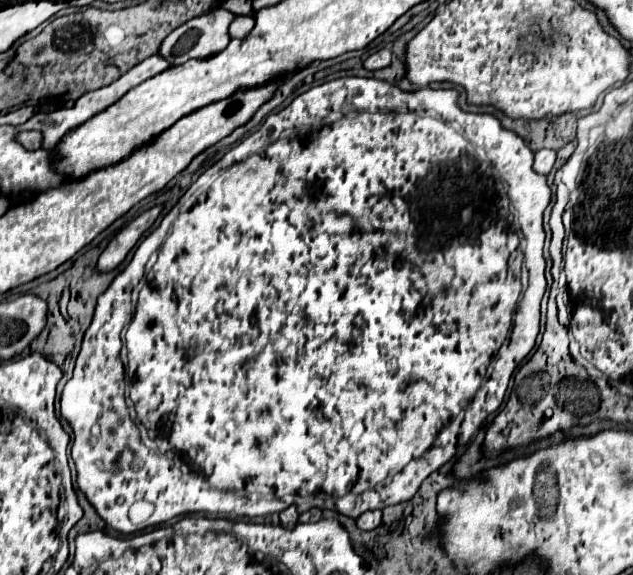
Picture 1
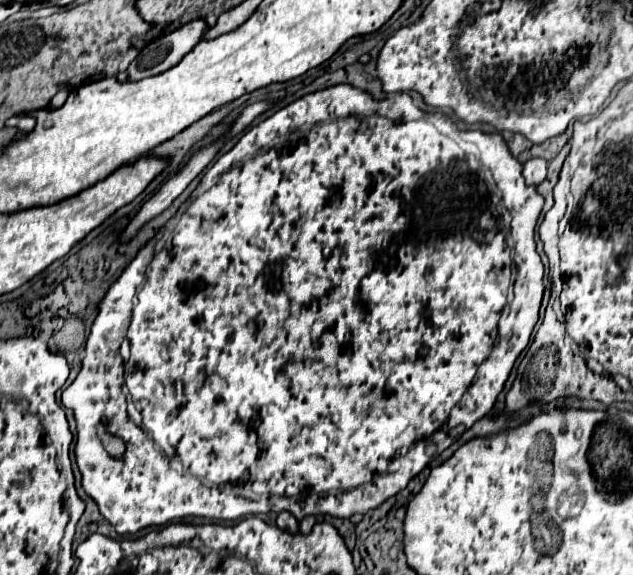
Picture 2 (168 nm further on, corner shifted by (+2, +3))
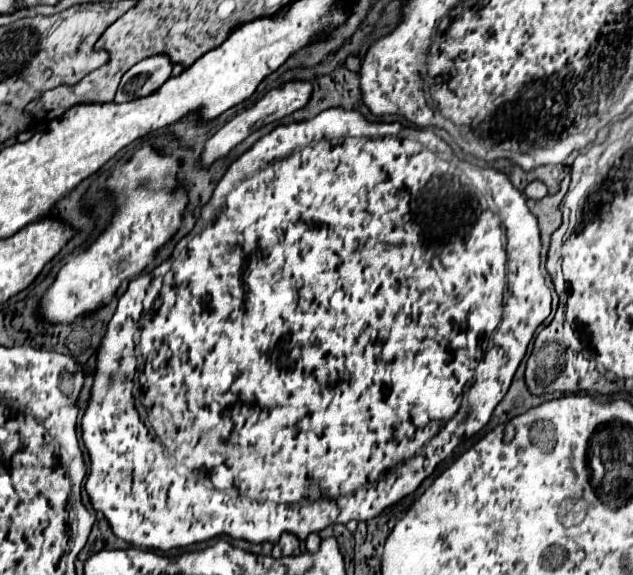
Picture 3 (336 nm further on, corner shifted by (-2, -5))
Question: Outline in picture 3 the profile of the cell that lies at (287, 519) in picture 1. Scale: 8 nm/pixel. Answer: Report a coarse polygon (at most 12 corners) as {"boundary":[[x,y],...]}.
{"boundary":[[285,532],[273,546],[273,556],[305,552],[305,542]]}

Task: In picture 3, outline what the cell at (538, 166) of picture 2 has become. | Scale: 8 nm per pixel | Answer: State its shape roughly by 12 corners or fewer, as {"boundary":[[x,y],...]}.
{"boundary":[[541,180],[529,182],[525,196],[533,200],[547,194],[547,186]]}

